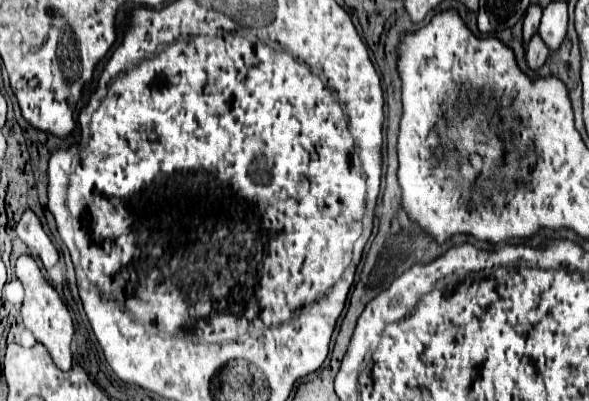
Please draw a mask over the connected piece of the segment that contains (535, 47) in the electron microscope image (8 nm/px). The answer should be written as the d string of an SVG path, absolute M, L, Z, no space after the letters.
M535 35L535 37L531 39L531 43L527 45L527 65L529 65L533 71L541 69L543 63L545 63L545 59L547 59L547 55L549 55L549 51L547 51L545 43L541 41L539 35Z

